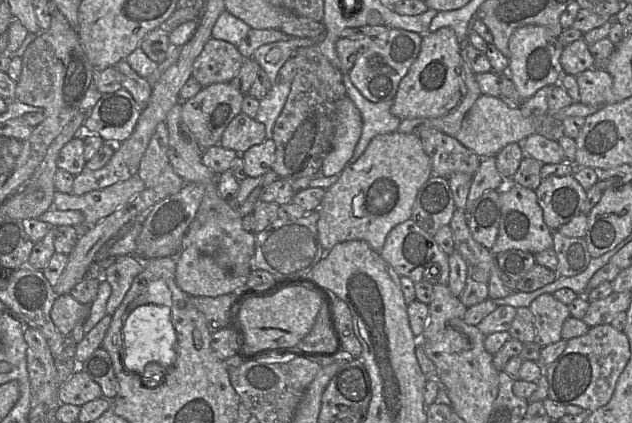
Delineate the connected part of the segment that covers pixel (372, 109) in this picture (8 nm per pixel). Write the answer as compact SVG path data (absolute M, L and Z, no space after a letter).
M348 73L344 74L343 82L347 96L357 106L363 119L362 134L350 160L351 164L363 154L375 136L397 131L401 119L391 113L393 100L378 103L369 101L351 82Z

